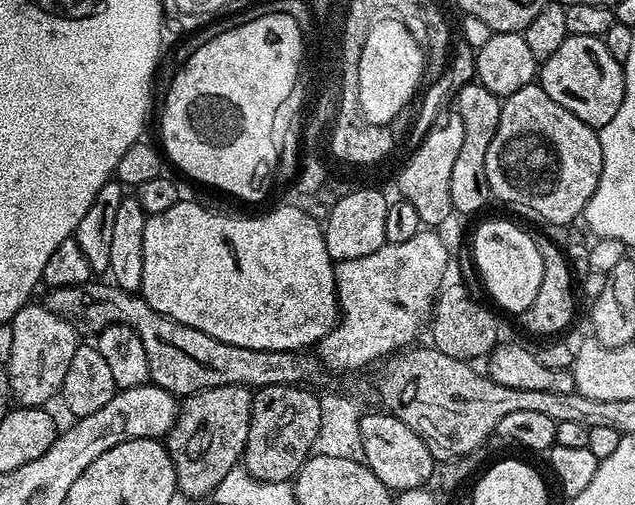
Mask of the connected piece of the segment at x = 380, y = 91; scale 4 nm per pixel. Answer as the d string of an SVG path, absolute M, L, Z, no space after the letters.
M385 21L385 25L376 25L373 33L367 35L362 45L362 53L358 57L358 85L360 106L368 122L392 126L394 124L392 121L408 107L409 100L413 96L414 98L418 96L422 88L421 76L425 73L425 53L421 49L424 49L422 42L417 41L415 35L407 31L407 27L393 25L393 21Z

